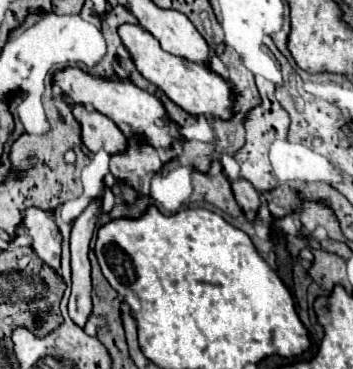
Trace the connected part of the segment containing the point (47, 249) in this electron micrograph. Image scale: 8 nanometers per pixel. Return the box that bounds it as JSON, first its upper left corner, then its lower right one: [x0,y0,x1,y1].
[23,208,61,272]

